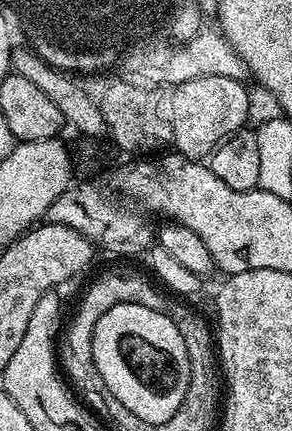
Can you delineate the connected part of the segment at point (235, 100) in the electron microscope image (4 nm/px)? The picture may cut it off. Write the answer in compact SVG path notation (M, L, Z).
M200 76L196 80L181 82L173 87L171 100L173 105L173 133L172 146L179 154L195 160L209 159L221 142L225 142L230 135L247 125L246 117L250 114L250 94L241 82L224 76Z

